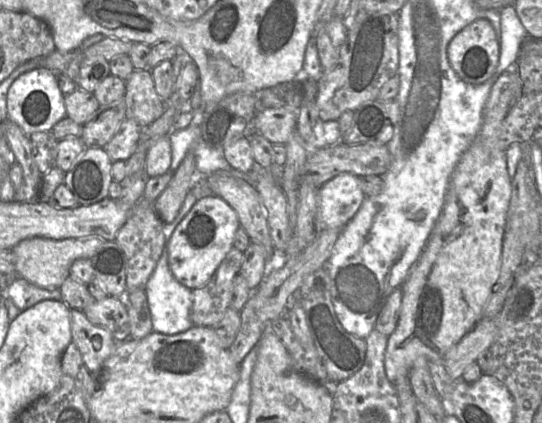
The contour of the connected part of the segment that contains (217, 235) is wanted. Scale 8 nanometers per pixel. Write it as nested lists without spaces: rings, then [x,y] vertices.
[[[213,194],[198,198],[168,242],[168,265],[173,277],[190,290],[204,286],[233,247],[239,226],[236,211],[225,200]]]

